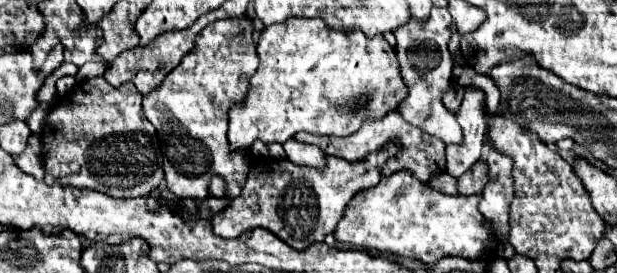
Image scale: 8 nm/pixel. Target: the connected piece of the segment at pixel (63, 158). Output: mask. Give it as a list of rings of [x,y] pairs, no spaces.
[[[95,77],[89,81],[77,83],[67,95],[61,95],[55,101],[53,111],[49,109],[47,119],[41,127],[41,143],[43,143],[43,165],[45,165],[45,183],[55,185],[59,181],[61,187],[89,187],[93,191],[101,191],[111,197],[127,199],[127,197],[143,197],[157,189],[163,181],[163,163],[159,163],[159,139],[155,135],[155,127],[147,123],[141,107],[143,95],[135,89],[133,83],[123,83],[121,87],[113,87],[105,81],[105,77]]]

